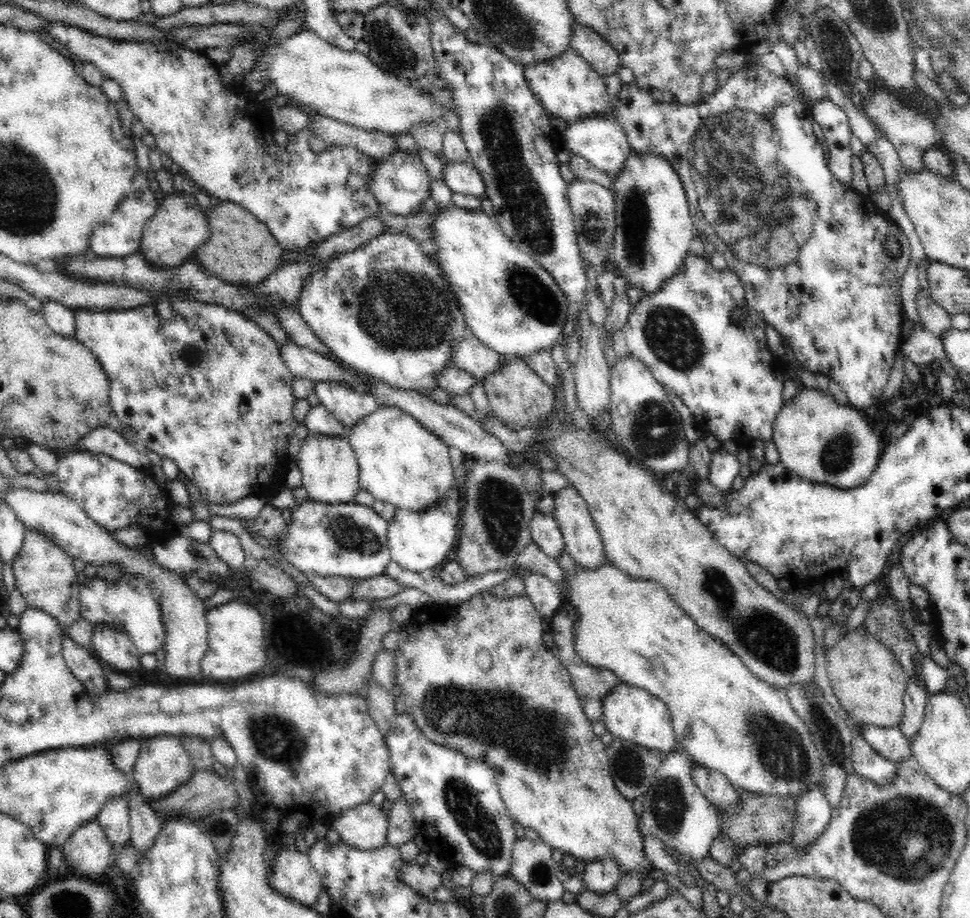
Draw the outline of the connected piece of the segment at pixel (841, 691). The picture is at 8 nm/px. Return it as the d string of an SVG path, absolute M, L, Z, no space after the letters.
M862 628L850 631L826 649L826 658L830 685L850 717L866 726L899 728L899 721L904 717L903 696L909 675L876 633Z

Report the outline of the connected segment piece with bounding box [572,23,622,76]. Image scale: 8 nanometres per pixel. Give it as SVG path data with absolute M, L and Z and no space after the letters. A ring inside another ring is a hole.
M577 23L572 36L572 48L598 73L615 74L621 64L620 54L594 30Z

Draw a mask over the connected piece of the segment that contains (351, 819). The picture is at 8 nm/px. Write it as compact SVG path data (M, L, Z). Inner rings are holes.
M371 802L336 815L329 823L343 843L352 848L367 851L387 844L388 817Z

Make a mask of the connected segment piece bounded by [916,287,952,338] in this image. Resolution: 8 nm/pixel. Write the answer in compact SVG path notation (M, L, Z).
M922 287L918 288L916 294L916 310L921 323L938 338L947 331L947 328L952 326L950 313L938 304L931 295L924 292Z

